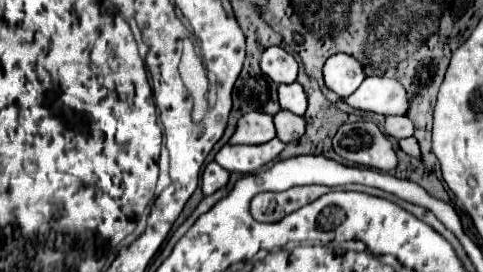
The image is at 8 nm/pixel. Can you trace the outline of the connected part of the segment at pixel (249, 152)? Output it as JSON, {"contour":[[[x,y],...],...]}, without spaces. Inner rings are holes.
{"contour":[[[277,137],[265,145],[225,145],[215,155],[215,161],[227,171],[253,173],[273,161],[283,149],[285,143]]]}

